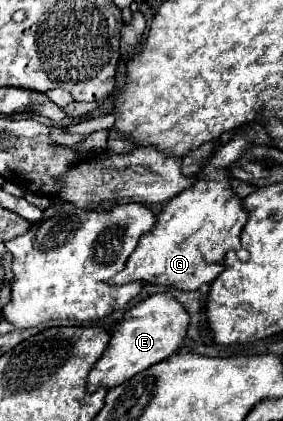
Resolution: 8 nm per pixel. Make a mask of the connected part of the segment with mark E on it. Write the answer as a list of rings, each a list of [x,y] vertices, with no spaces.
[[[159,293],[139,301],[121,317],[121,321],[111,331],[107,349],[103,351],[101,359],[95,363],[95,367],[87,377],[87,391],[95,393],[99,387],[105,389],[117,387],[127,379],[131,379],[133,375],[167,359],[183,343],[187,325],[189,325],[189,313],[169,293]]]

